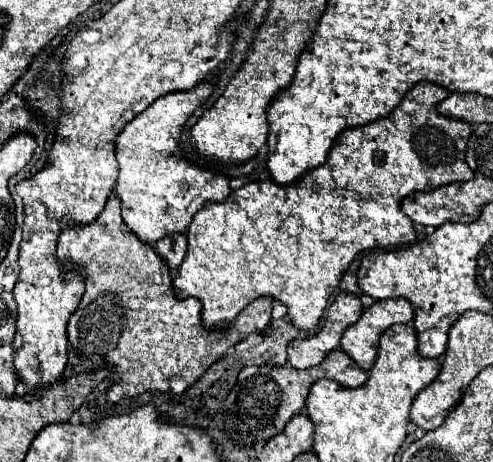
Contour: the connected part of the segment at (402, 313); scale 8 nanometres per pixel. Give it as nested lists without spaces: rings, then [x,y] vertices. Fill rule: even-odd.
[[[386,299],[376,301],[372,307],[364,309],[362,319],[350,325],[340,341],[340,349],[360,365],[362,371],[370,371],[378,351],[380,335],[396,325],[408,323],[414,317],[414,309],[406,299]]]

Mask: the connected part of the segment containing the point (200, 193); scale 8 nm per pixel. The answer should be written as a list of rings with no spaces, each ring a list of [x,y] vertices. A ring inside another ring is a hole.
[[[208,79],[188,93],[176,91],[172,95],[160,97],[156,99],[156,103],[152,103],[152,107],[126,123],[116,137],[114,155],[120,173],[114,191],[120,197],[122,219],[126,227],[142,243],[156,243],[168,235],[184,233],[192,217],[206,203],[222,203],[230,195],[228,179],[224,175],[216,175],[208,169],[190,167],[184,157],[178,159],[176,155],[164,155],[164,151],[178,151],[182,125],[196,111],[196,107],[212,95],[212,89],[214,81]]]

